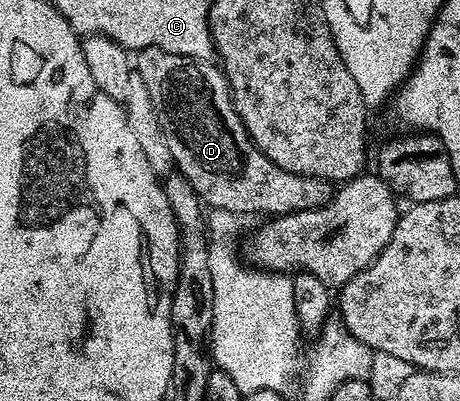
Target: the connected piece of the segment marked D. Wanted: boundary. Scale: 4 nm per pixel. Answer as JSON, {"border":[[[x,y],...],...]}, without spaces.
{"border":[[[160,48],[138,49],[138,51],[136,51],[133,56],[133,68],[134,68],[134,71],[138,72],[140,78],[142,78],[142,80],[145,82],[145,86],[149,86],[149,98],[153,98],[153,110],[157,110],[157,122],[161,122],[161,134],[165,134],[165,142],[169,142],[169,154],[171,155],[174,167],[179,171],[179,173],[181,173],[181,175],[183,175],[183,177],[185,177],[188,180],[188,182],[191,183],[191,185],[193,186],[193,190],[197,193],[200,201],[202,201],[204,205],[210,206],[210,204],[212,204],[212,206],[215,208],[224,208],[224,210],[227,211],[224,213],[227,213],[227,214],[235,214],[231,212],[267,212],[263,214],[275,214],[278,212],[280,213],[298,212],[299,209],[301,208],[318,208],[326,204],[327,201],[331,199],[333,195],[333,188],[332,188],[332,185],[328,183],[328,181],[321,180],[319,179],[318,176],[303,176],[302,173],[300,172],[290,172],[289,170],[285,170],[281,166],[277,166],[271,161],[271,159],[269,159],[265,155],[265,153],[263,153],[261,149],[258,148],[256,144],[254,144],[253,141],[251,141],[251,135],[247,133],[247,131],[245,130],[245,126],[241,122],[241,118],[237,115],[237,113],[235,113],[235,105],[231,103],[231,93],[227,87],[226,79],[218,78],[219,80],[207,81],[206,74],[203,73],[201,69],[199,69],[202,67],[200,67],[200,65],[196,63],[196,61],[192,60],[190,56],[182,56],[181,54],[173,54],[172,52],[166,52],[165,50],[161,50]]]}

